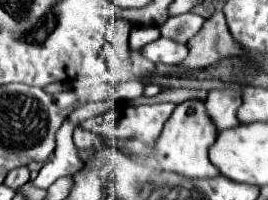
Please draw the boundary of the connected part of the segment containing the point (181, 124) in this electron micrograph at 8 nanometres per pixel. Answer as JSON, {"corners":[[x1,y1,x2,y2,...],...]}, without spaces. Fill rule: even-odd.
{"corners":[[191,100,179,104,169,120,165,122,165,128,157,140,155,158,135,158,137,162,157,168,157,170,169,170,177,172,187,178,207,178,207,176,219,176,219,170,209,162,207,150,217,140,217,128,213,126,213,120,209,118,205,104,201,100]]}

